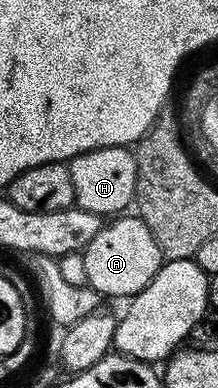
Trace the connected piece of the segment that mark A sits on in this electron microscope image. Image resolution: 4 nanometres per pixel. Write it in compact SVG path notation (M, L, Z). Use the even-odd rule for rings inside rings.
M116 216L105 221L98 236L94 236L82 252L86 260L88 285L105 299L131 299L132 295L142 292L150 280L154 280L165 261L164 253L158 248L158 240L154 240L148 225L138 216L128 217Z

